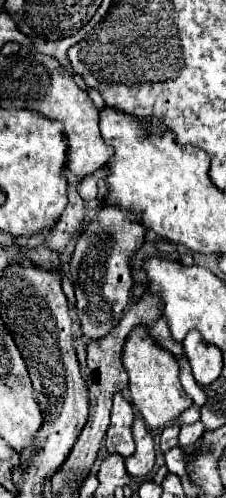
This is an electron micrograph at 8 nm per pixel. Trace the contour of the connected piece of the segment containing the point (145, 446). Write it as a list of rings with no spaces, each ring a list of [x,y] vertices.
[[[139,414],[135,416],[135,422],[133,422],[133,438],[135,438],[137,450],[133,456],[129,456],[125,460],[125,466],[133,478],[143,478],[151,472],[151,468],[155,464],[155,446],[153,446],[151,432],[147,430],[147,426]]]

